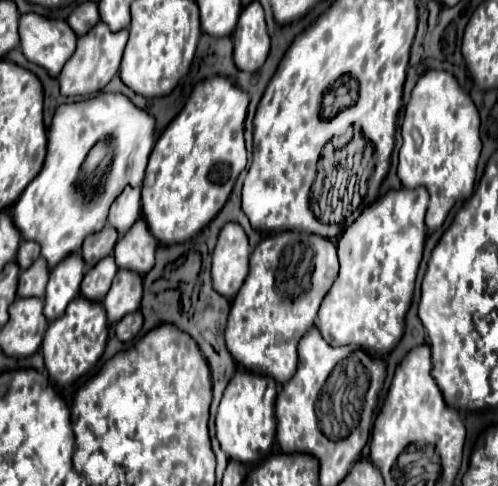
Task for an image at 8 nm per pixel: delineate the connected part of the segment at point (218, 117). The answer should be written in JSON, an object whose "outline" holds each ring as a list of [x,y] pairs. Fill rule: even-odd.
{"outline":[[[210,77],[194,87],[184,109],[156,141],[142,183],[142,217],[162,245],[192,239],[228,201],[248,161],[244,143],[248,103],[248,93],[234,81]]]}

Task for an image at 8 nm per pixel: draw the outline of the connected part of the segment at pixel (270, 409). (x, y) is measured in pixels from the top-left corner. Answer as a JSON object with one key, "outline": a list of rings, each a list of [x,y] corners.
{"outline":[[[238,369],[230,379],[224,397],[216,415],[216,439],[220,441],[222,451],[240,463],[256,463],[266,459],[268,449],[274,445],[276,437],[276,381],[264,375],[256,375],[244,369]]]}

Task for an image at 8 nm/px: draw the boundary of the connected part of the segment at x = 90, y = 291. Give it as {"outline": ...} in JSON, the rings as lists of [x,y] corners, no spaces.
{"outline":[[[108,255],[108,259],[102,259],[96,267],[92,267],[84,279],[82,279],[82,295],[86,299],[92,299],[96,303],[100,303],[104,299],[104,295],[108,293],[108,287],[112,285],[112,279],[116,275],[118,267],[114,263],[114,257]]]}

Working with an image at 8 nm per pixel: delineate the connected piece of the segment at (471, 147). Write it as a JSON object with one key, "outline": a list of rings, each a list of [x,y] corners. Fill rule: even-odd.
{"outline":[[[430,69],[418,79],[406,107],[402,137],[404,145],[400,147],[398,177],[406,189],[428,189],[430,207],[426,213],[426,227],[428,233],[434,233],[442,227],[454,203],[472,195],[482,151],[478,109],[452,73]]]}

